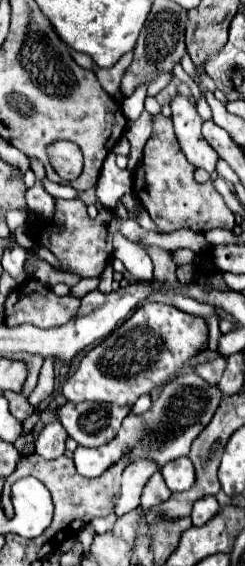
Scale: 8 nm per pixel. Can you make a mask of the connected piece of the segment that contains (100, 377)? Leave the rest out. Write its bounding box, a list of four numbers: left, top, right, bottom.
[62,303,208,403]

